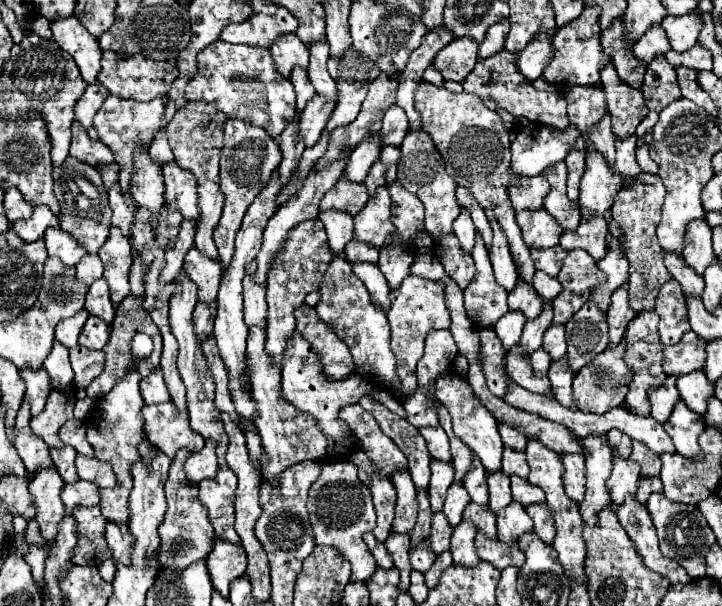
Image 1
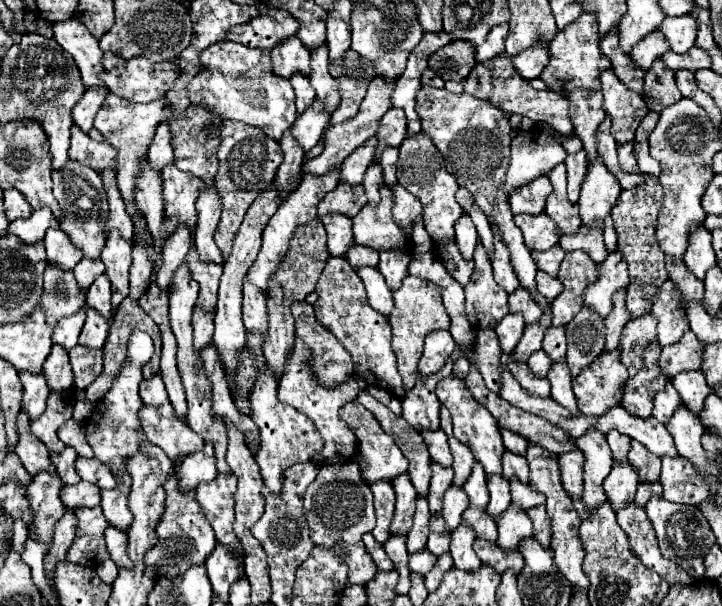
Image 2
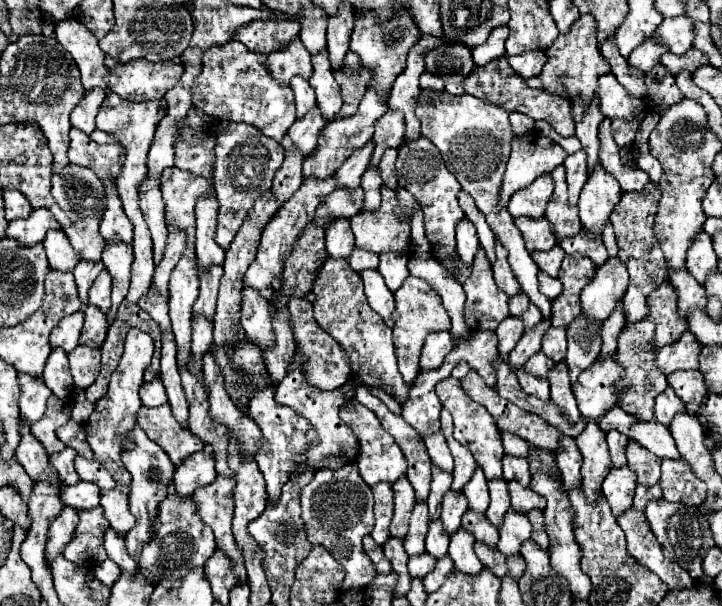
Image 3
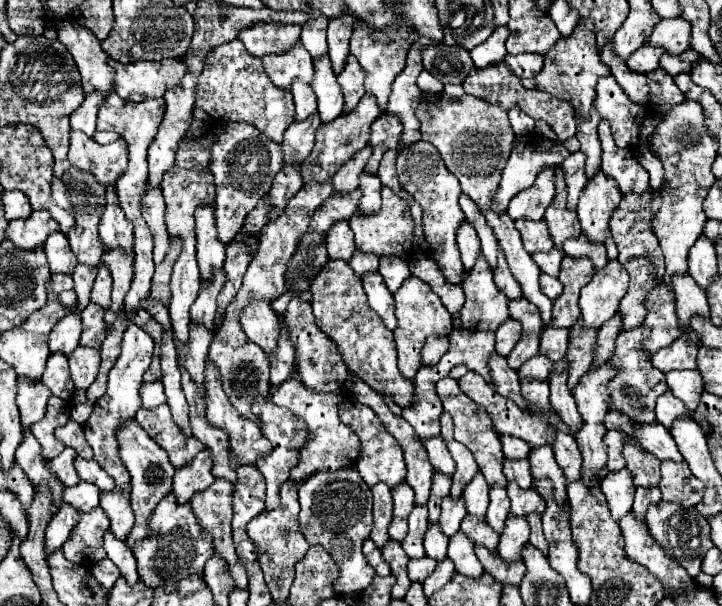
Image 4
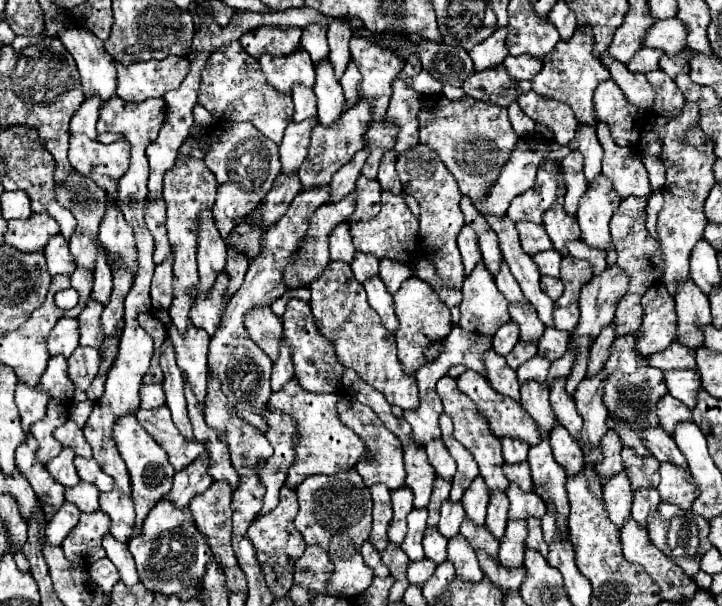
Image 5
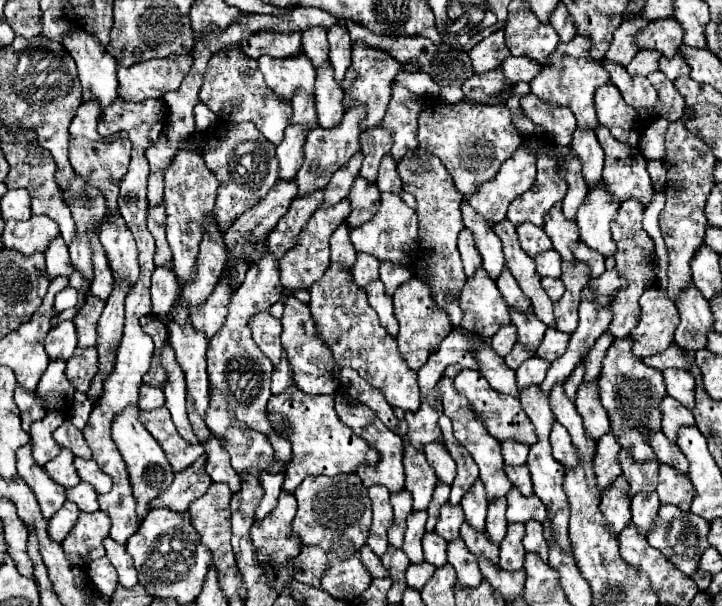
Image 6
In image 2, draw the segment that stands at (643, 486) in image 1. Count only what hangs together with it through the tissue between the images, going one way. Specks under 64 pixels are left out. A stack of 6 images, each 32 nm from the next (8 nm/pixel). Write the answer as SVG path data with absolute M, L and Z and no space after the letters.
M656 482L656 484L638 484L634 504L642 508L642 506L646 506L646 502L648 502L652 496L662 496L662 486L660 486L658 482Z

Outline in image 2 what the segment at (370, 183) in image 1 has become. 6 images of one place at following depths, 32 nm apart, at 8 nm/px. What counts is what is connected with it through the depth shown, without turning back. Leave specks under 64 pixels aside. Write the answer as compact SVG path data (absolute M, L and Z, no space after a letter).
M372 164L366 174L364 174L364 190L366 190L366 198L368 198L368 206L376 206L380 202L380 192L378 188L382 186L382 172L380 172L380 166L378 164Z

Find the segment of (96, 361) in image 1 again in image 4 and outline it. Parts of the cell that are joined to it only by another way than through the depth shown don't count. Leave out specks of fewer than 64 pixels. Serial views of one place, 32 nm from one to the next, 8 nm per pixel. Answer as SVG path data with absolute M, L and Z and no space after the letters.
M78 346L72 356L68 356L70 360L70 376L72 382L76 384L76 388L86 390L100 368L100 350L96 348L86 348L86 346Z

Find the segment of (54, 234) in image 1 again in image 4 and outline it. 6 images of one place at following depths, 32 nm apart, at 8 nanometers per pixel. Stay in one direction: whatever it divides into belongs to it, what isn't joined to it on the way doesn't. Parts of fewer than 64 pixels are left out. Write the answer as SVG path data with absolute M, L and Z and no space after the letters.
M54 232L54 236L48 236L44 244L44 252L46 252L52 274L72 274L74 272L76 260L72 260L68 238L62 232Z

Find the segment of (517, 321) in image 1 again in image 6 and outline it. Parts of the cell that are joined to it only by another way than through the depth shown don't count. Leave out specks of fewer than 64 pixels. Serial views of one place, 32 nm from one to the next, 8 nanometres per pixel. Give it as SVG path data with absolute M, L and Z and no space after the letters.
M512 324L500 328L492 338L492 348L498 356L506 356L514 344L516 344L516 328L512 328Z

